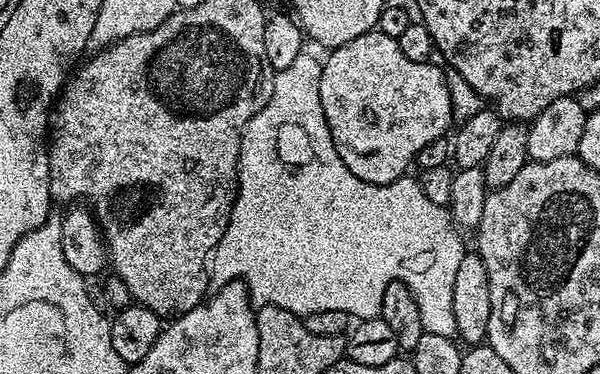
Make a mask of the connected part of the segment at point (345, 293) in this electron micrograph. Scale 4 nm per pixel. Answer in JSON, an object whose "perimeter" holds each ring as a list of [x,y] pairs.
{"perimeter":[[[308,50],[300,52],[298,58],[294,58],[294,63],[291,66],[286,66],[284,72],[277,72],[273,75],[272,93],[266,106],[262,106],[262,110],[258,110],[258,114],[254,114],[254,118],[250,118],[250,122],[244,127],[244,137],[240,140],[240,167],[236,185],[236,200],[232,203],[232,213],[228,219],[226,234],[222,236],[216,251],[212,253],[210,261],[211,283],[219,286],[241,280],[248,286],[253,305],[273,304],[282,310],[290,310],[295,316],[301,318],[319,312],[342,312],[345,317],[356,316],[355,319],[361,321],[380,316],[382,298],[386,294],[386,290],[394,282],[399,281],[414,294],[420,307],[422,326],[425,332],[455,337],[454,277],[458,274],[458,265],[462,263],[466,251],[466,245],[460,241],[461,233],[452,223],[447,207],[438,202],[432,202],[426,196],[426,190],[422,190],[419,179],[412,177],[411,180],[411,175],[405,174],[389,184],[371,184],[370,182],[362,182],[362,178],[350,174],[350,166],[346,166],[346,162],[342,162],[342,158],[334,146],[334,138],[330,134],[322,110],[322,98],[320,97],[321,61],[315,60],[310,52]]]}

